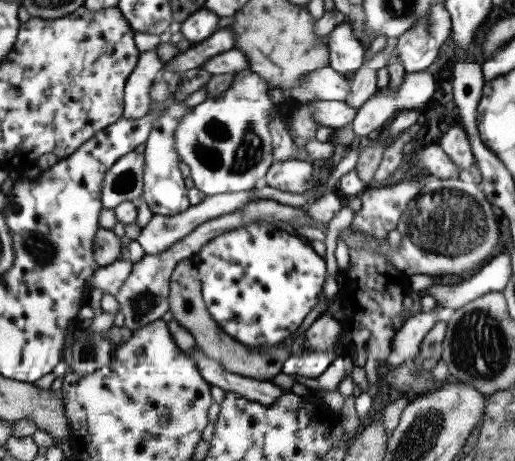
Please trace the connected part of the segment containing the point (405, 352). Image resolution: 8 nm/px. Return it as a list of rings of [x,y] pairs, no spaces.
[[[436,310],[429,313],[418,312],[409,320],[405,320],[404,325],[395,333],[393,337],[392,351],[386,364],[390,368],[401,366],[406,360],[414,358],[419,354],[419,346],[427,332],[431,330],[437,320]]]

